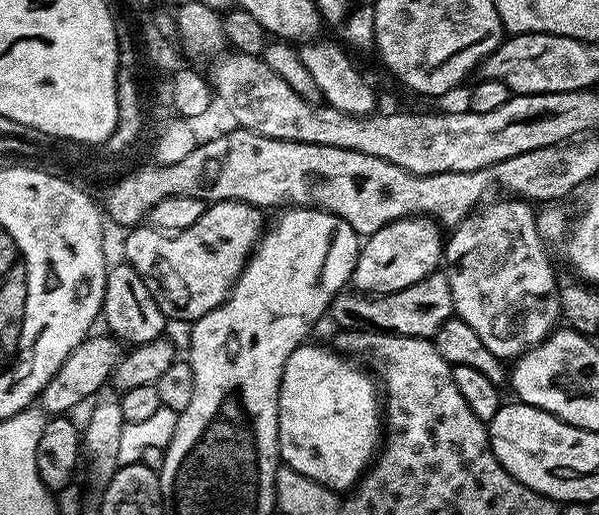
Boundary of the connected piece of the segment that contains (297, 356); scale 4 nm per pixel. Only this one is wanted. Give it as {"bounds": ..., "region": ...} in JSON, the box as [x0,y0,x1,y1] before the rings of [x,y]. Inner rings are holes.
{"bounds":[279,344,381,491],"region":[[[311,344],[297,346],[283,368],[279,384],[279,456],[286,468],[321,483],[326,489],[350,491],[367,472],[381,445],[381,393],[362,368],[354,369],[350,360],[330,348]]]}

